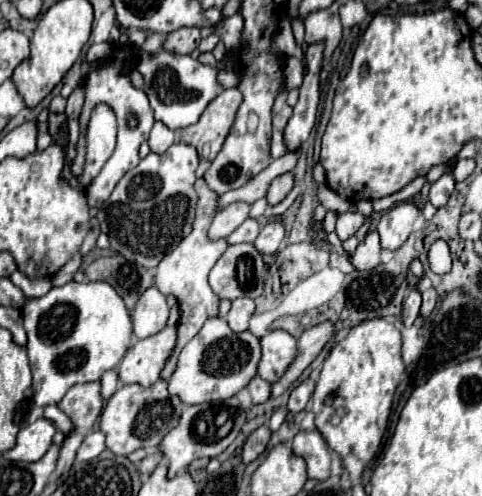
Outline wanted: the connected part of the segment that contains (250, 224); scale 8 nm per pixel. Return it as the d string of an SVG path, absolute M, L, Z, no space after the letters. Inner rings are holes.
M249 218L249 220L245 220L245 222L227 238L227 242L229 242L229 244L253 242L253 240L257 238L257 234L259 234L259 222L253 220L253 218Z

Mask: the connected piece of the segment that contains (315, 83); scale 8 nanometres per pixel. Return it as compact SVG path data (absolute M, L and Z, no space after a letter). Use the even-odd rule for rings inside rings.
M311 44L307 50L307 74L299 88L299 102L293 106L293 114L287 122L283 132L283 140L287 152L297 152L309 138L315 118L317 118L317 104L319 104L319 70L321 70L321 56L323 44Z

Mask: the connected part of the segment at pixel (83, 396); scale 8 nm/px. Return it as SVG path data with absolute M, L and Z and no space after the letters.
M85 382L75 384L65 398L57 404L73 422L73 430L65 436L59 452L59 462L55 468L55 476L63 476L69 472L75 460L75 452L79 450L79 444L83 438L93 430L95 420L99 418L103 410L103 398L101 398L101 382Z

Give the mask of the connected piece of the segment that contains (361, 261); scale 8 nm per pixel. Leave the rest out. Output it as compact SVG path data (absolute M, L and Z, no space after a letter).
M373 230L365 236L365 240L357 246L353 252L351 264L355 270L371 270L379 264L381 258L381 246L379 246L379 234Z

